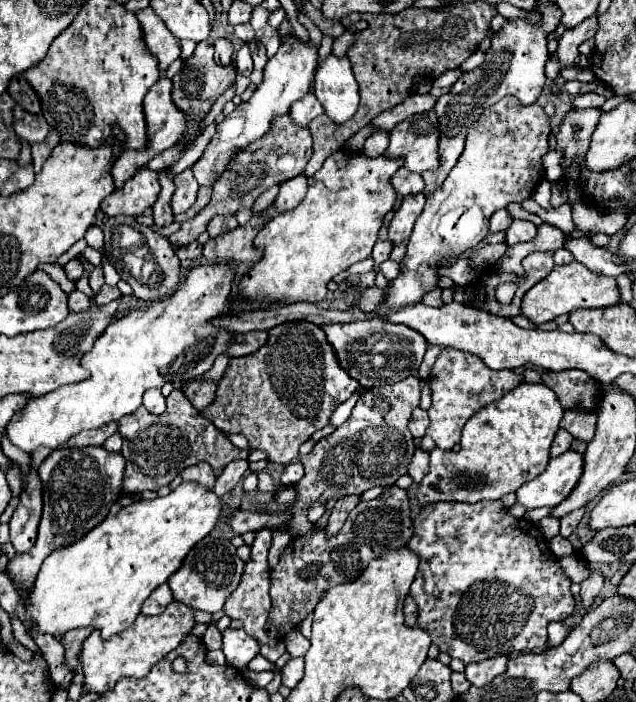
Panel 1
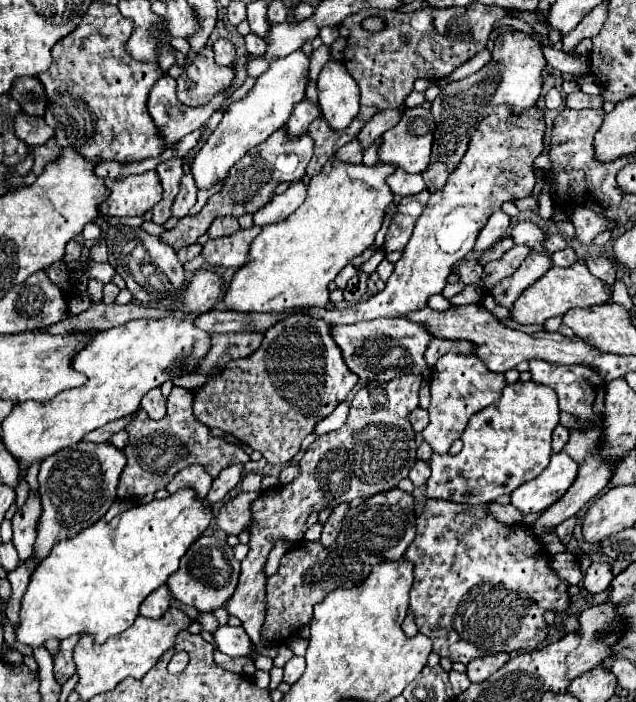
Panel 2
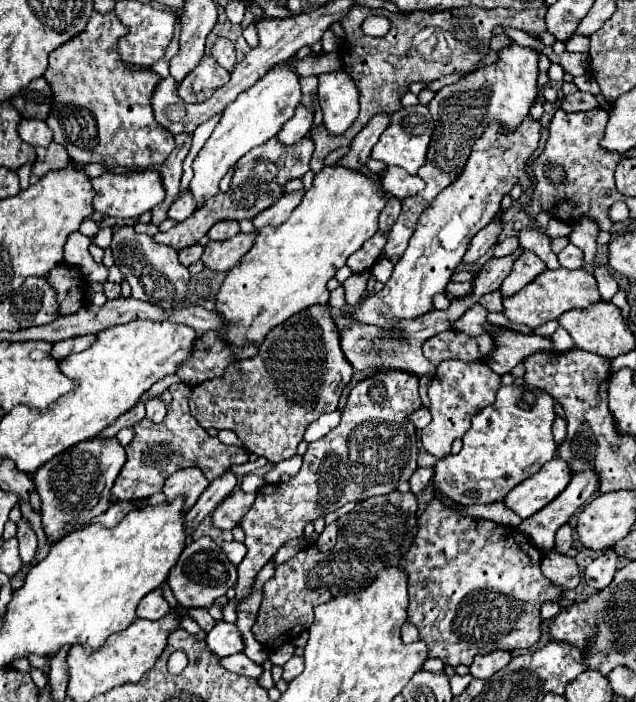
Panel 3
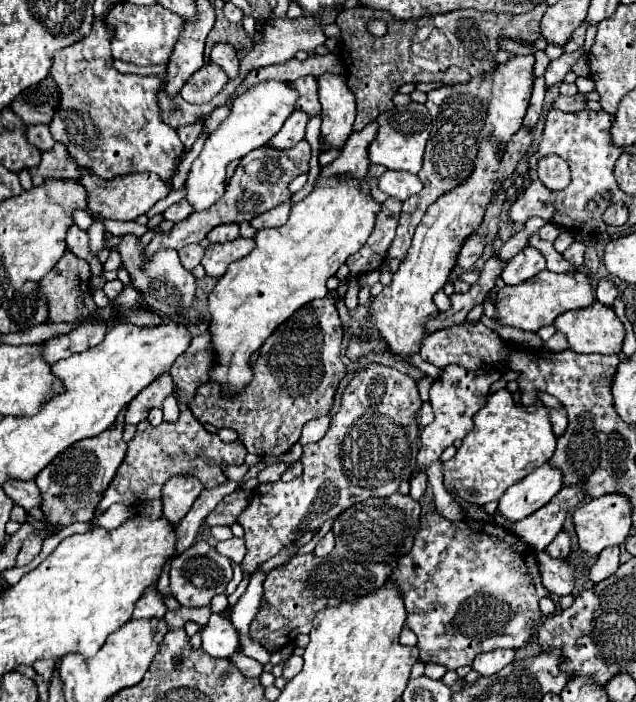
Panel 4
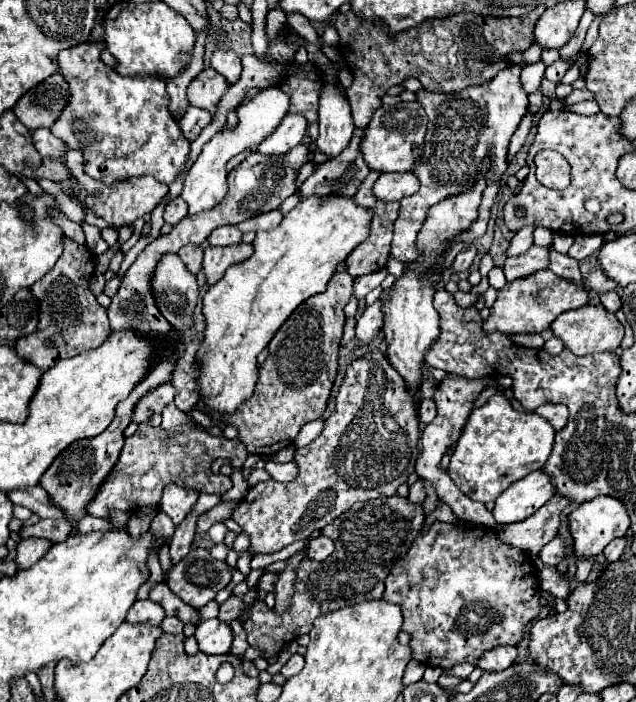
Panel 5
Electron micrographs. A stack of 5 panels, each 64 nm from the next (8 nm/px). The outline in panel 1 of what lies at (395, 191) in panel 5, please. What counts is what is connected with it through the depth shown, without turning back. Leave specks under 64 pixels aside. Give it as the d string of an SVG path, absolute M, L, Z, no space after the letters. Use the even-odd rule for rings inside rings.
M398 168L398 172L392 176L392 186L398 196L408 196L408 194L418 194L424 190L424 180L420 174L408 172L406 168Z

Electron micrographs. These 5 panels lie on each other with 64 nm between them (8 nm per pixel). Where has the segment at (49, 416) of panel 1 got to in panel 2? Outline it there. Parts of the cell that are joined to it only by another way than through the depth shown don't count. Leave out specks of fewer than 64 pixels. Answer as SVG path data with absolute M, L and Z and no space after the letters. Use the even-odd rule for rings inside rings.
M198 270L188 288L180 296L180 306L174 310L172 316L160 318L160 320L130 320L122 326L108 328L102 332L96 332L92 336L92 342L80 350L74 360L72 368L82 370L84 376L88 378L80 388L60 392L52 404L16 404L12 412L2 420L2 444L4 448L18 460L18 464L30 468L34 462L42 462L48 456L60 452L62 448L72 446L74 442L80 442L88 432L106 426L112 420L118 420L122 416L128 416L140 408L142 396L152 390L162 386L166 380L172 380L174 376L186 376L190 370L198 366L198 358L204 358L204 354L210 350L210 334L194 326L194 318L214 306L214 302L220 298L222 292L222 282L218 274L208 272L208 270Z

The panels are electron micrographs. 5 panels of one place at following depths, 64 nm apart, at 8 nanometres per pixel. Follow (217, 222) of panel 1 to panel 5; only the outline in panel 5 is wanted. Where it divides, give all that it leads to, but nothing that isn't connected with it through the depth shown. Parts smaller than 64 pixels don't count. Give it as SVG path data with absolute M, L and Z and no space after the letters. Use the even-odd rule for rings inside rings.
M224 226L212 230L212 234L208 236L210 246L232 246L232 244L240 244L240 240L242 240L242 232L238 230L238 226Z

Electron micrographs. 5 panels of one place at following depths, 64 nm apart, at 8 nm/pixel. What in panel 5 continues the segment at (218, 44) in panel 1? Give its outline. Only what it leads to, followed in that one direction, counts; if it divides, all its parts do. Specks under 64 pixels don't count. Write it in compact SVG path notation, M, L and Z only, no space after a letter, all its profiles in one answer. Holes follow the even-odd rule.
M216 50L212 56L212 68L220 72L230 86L238 82L240 72L242 72L240 58L232 50Z

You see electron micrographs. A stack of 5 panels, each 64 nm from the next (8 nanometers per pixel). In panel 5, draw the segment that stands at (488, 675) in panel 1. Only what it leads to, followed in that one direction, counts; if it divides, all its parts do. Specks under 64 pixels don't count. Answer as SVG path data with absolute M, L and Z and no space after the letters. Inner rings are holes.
M498 646L498 648L492 648L492 650L486 650L482 654L482 658L478 660L478 666L482 670L492 670L492 672L498 672L498 670L504 670L508 666L514 664L518 652L516 652L516 646Z

